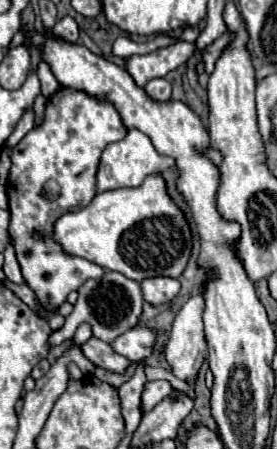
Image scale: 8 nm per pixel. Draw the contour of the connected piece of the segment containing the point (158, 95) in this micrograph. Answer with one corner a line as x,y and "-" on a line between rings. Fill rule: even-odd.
151,79
145,85
145,91
155,101
169,101
171,99
171,83
167,79

